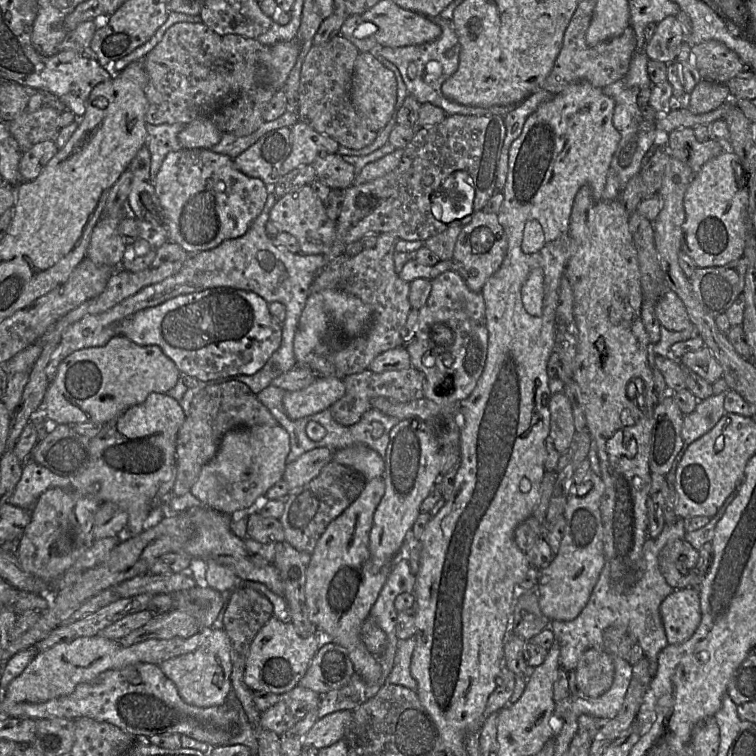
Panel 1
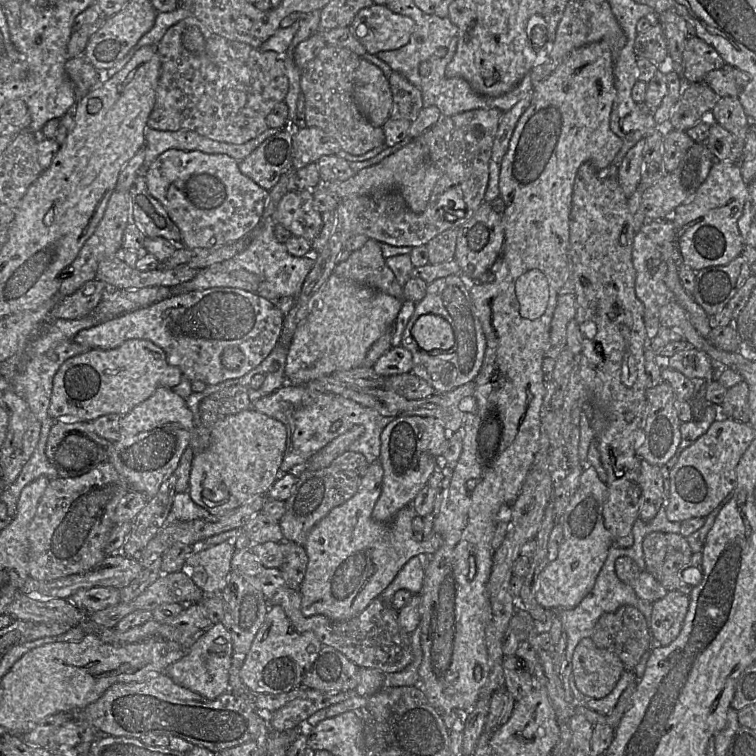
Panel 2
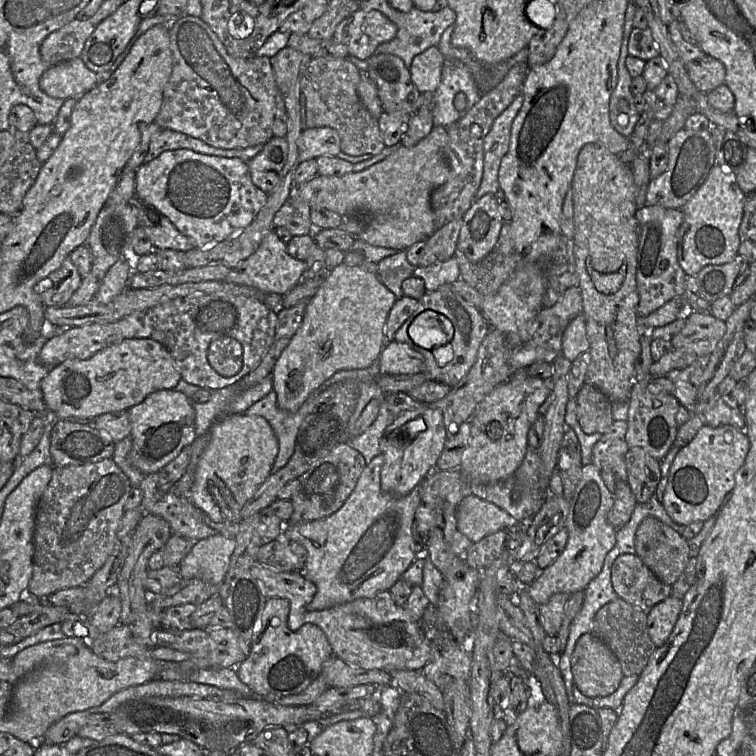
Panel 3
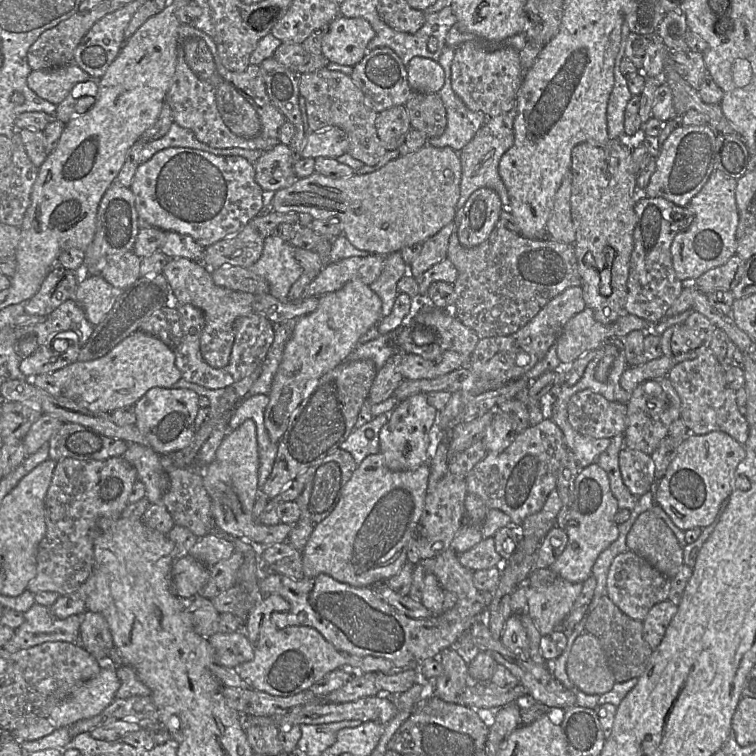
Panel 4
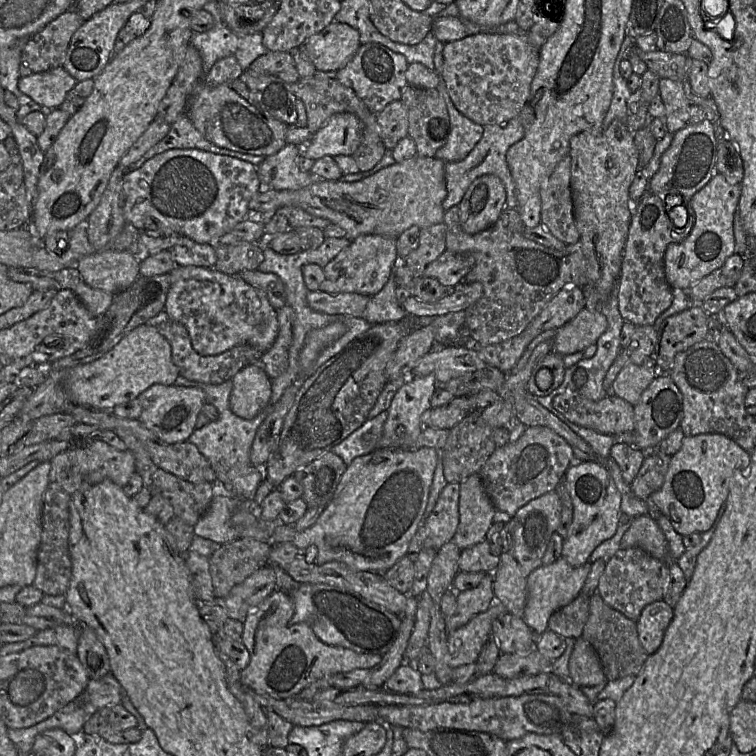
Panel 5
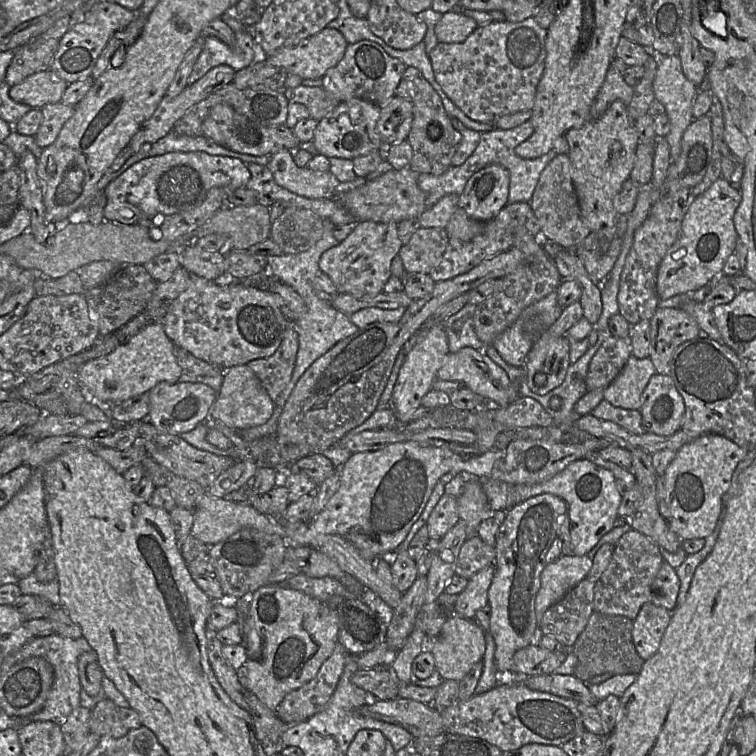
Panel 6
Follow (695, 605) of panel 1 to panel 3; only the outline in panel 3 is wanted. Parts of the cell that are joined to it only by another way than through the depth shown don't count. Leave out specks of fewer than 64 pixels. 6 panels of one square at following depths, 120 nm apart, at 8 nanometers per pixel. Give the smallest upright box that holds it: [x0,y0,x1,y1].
[647,596,683,648]

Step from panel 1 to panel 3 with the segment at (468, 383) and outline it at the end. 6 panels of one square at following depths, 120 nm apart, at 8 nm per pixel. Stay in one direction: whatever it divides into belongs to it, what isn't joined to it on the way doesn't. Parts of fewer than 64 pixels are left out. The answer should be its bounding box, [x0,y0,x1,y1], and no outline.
[393,284,490,388]

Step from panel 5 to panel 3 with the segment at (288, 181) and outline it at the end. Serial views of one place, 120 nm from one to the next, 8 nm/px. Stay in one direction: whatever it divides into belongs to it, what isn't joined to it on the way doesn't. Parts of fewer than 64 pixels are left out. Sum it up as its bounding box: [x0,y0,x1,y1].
[248,137,288,194]

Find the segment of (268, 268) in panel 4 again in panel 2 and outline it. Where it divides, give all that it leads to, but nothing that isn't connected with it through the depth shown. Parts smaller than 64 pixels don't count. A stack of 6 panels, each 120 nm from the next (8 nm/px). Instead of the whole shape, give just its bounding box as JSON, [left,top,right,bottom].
[171,214,316,301]

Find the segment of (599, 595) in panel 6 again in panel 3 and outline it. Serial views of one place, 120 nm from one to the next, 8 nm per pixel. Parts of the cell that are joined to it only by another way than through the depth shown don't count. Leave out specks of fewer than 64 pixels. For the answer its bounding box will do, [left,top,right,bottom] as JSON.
[611,554,672,614]

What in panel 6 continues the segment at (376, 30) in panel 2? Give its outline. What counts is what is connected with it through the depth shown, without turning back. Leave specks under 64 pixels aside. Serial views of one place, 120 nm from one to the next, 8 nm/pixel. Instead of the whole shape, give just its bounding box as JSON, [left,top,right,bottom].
[266,27,347,79]

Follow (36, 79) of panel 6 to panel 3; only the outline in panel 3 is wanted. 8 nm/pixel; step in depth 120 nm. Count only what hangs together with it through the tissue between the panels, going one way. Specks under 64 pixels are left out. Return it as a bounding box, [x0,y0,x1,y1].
[40,57,97,99]

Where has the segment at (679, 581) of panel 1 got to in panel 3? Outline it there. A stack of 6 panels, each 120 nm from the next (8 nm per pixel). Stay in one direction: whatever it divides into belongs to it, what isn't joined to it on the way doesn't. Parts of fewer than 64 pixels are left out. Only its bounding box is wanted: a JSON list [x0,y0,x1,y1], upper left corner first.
[635,516,690,586]

